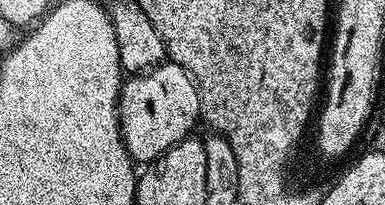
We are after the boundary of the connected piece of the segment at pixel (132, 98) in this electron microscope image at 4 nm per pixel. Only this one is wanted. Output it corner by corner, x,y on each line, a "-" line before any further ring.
162,63
146,72
128,76
123,82
123,88
119,91
119,128
131,160
136,163
155,161
169,147
173,147
179,141
184,141
194,130
191,128
195,124
198,126
200,121
199,92
195,82
177,64

